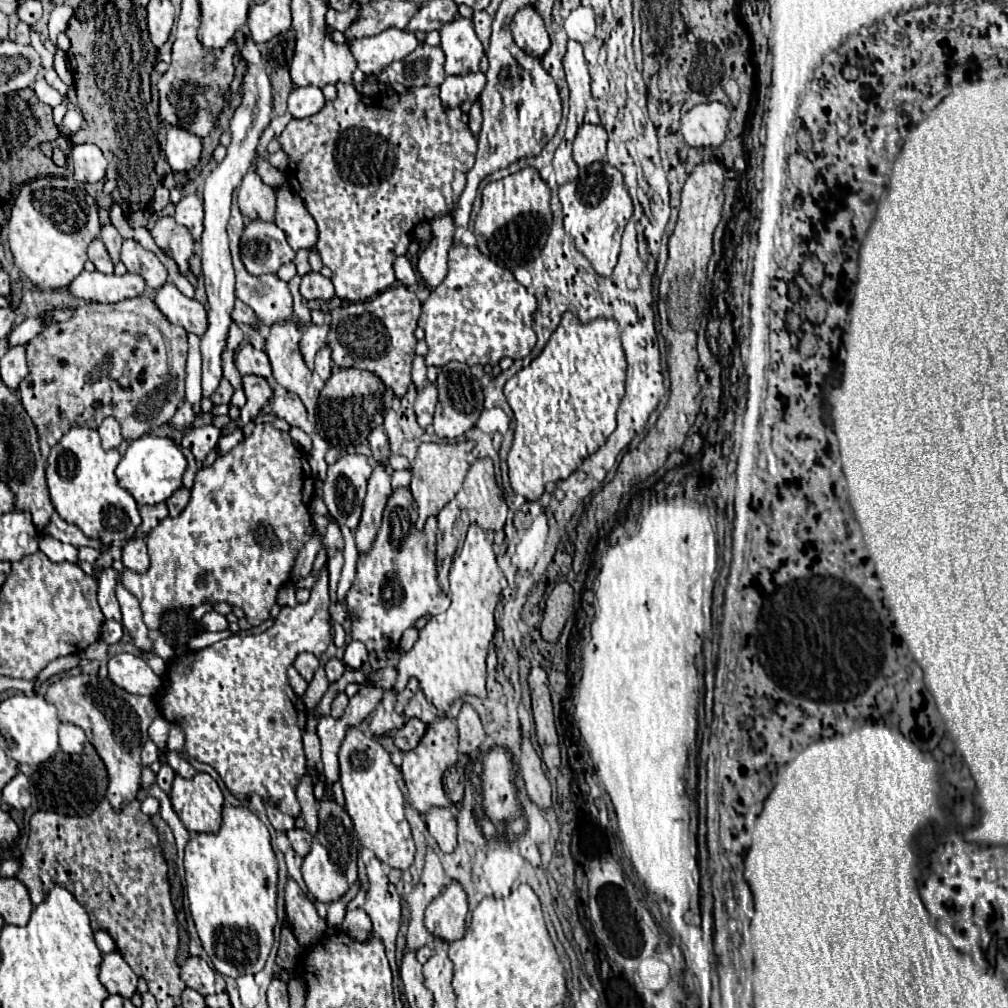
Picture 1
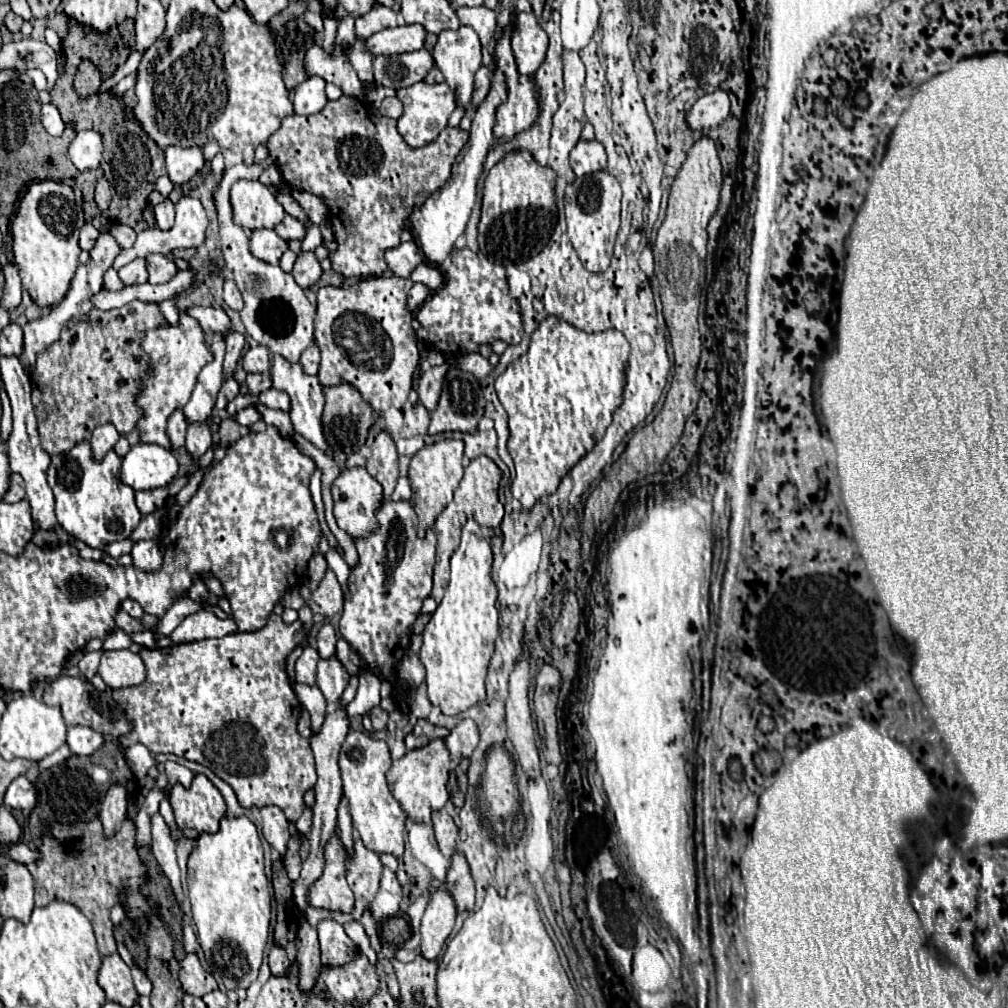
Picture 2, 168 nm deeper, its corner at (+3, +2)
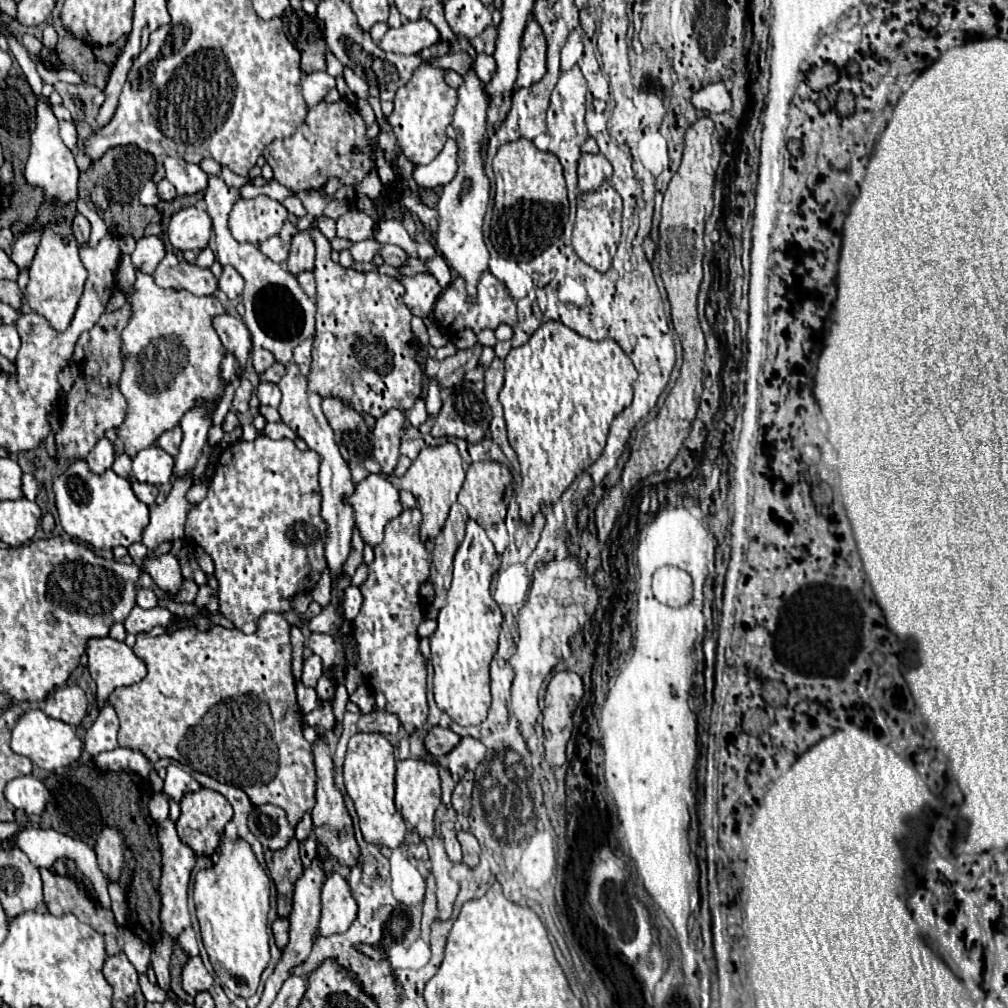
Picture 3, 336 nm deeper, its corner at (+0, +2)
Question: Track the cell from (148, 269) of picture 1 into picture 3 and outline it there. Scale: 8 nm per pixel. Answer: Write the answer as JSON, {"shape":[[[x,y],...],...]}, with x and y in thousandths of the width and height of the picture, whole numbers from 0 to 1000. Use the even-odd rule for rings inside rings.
{"shape":[[[165,251],[153,269],[153,279],[159,285],[185,287],[192,293],[212,293],[216,287],[216,275],[208,267],[198,267],[185,259],[177,259],[173,251]]]}

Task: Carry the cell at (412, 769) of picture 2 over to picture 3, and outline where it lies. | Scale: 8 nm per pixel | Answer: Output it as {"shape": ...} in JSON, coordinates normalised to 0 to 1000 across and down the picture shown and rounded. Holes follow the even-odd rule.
{"shape":[[[417,753],[395,755],[393,761],[393,803],[411,820],[419,832],[427,832],[431,826],[431,807],[437,801],[437,771],[433,757]]]}

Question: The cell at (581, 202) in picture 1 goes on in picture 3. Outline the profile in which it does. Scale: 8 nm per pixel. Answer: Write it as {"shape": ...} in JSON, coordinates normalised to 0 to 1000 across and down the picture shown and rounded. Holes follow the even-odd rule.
{"shape":[[[599,180],[593,189],[577,191],[573,197],[567,245],[571,253],[591,269],[601,269],[607,263],[607,255],[615,239],[615,215],[617,215],[617,197],[603,180]]]}

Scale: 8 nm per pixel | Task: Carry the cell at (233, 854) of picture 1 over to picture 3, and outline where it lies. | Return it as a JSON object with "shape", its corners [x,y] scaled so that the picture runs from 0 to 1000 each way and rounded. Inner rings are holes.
{"shape":[[[220,832],[220,848],[210,862],[194,868],[192,896],[200,924],[200,936],[208,947],[214,969],[220,979],[236,989],[250,989],[256,981],[258,967],[268,953],[266,902],[268,872],[256,858],[248,838],[242,832]]]}

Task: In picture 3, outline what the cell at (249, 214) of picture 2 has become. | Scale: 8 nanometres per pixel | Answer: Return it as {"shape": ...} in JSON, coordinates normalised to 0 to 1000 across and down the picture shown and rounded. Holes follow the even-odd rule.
{"shape":[[[256,193],[252,197],[236,197],[228,211],[228,229],[234,239],[258,243],[262,237],[276,233],[286,209],[280,201]]]}

